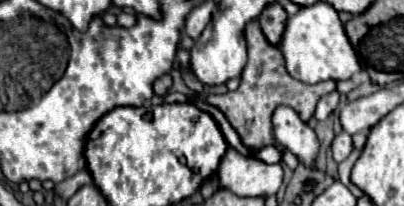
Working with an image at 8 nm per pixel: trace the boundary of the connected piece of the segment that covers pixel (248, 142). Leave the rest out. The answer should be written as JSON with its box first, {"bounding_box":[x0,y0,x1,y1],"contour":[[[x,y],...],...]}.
{"bounding_box":[206,21,336,149],"contour":[[[256,21],[248,23],[248,27],[246,27],[246,43],[248,43],[248,63],[242,71],[240,87],[232,93],[226,93],[226,95],[210,95],[206,101],[212,107],[218,107],[228,117],[228,121],[232,123],[232,127],[236,129],[236,133],[240,135],[242,143],[248,149],[262,149],[266,145],[276,143],[270,119],[272,119],[272,113],[278,105],[292,107],[300,115],[300,119],[304,123],[308,123],[308,119],[314,115],[318,99],[322,95],[328,95],[330,91],[334,91],[336,85],[334,85],[334,81],[322,81],[316,85],[306,85],[298,79],[292,79],[286,73],[282,53],[274,51],[278,47],[268,43],[268,39],[264,37],[264,33]]]}

